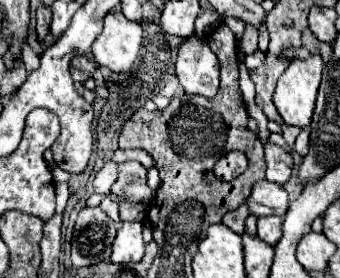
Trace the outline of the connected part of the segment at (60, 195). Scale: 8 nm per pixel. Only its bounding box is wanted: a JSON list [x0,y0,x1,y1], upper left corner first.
[56,182,68,214]

